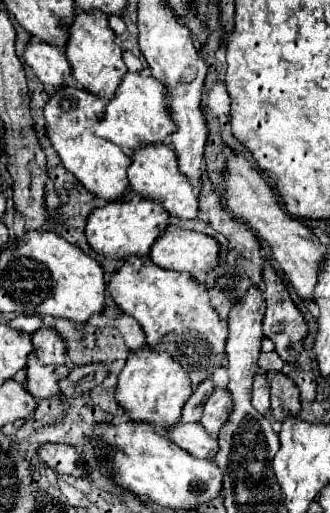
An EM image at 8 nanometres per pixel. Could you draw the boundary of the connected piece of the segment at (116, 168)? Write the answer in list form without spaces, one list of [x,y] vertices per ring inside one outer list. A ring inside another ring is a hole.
[[[64,86],[56,92],[56,96],[50,98],[50,102],[44,108],[46,118],[46,134],[62,158],[62,164],[72,172],[86,190],[90,190],[96,198],[102,202],[114,202],[114,200],[126,200],[128,194],[128,180],[126,180],[126,168],[130,166],[130,156],[110,140],[102,140],[94,136],[90,130],[90,124],[96,124],[102,120],[104,112],[102,98],[90,94],[88,90]],[[68,104],[68,108],[64,108]]]

